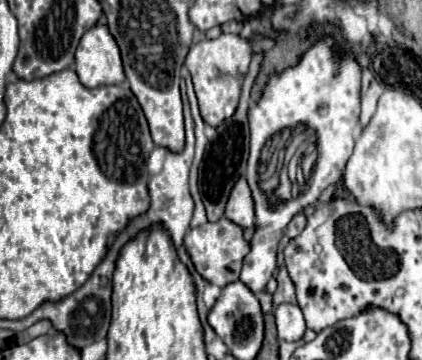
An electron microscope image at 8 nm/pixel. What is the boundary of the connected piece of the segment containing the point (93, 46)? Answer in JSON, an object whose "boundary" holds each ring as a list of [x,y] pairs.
{"boundary":[[[105,25],[91,27],[75,53],[75,69],[89,89],[99,85],[121,85],[125,81],[119,47]]]}

